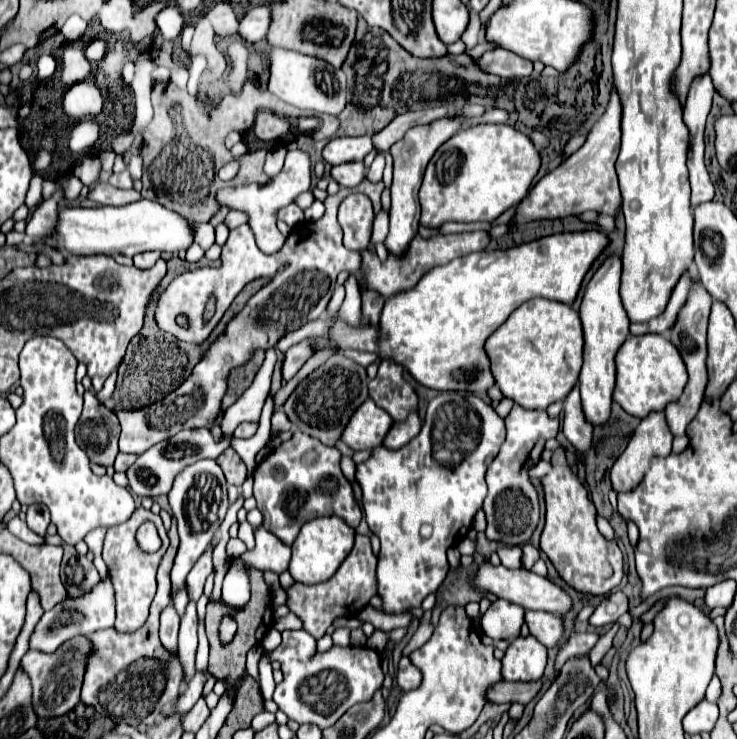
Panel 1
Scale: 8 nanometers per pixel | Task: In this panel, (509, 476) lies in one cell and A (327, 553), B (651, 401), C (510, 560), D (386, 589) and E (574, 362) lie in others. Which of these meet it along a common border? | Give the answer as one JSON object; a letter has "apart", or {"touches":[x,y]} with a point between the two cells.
{"A":"apart","B":"apart","C":{"touches":[511,545]},"D":{"touches":[491,462]},"E":{"touches":[529,408]}}

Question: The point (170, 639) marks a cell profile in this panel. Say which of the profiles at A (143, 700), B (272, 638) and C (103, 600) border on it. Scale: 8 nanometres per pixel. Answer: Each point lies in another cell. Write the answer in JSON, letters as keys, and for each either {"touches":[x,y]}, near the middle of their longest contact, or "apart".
{"A":{"touches":[159,632]},"B":"apart","C":"apart"}

